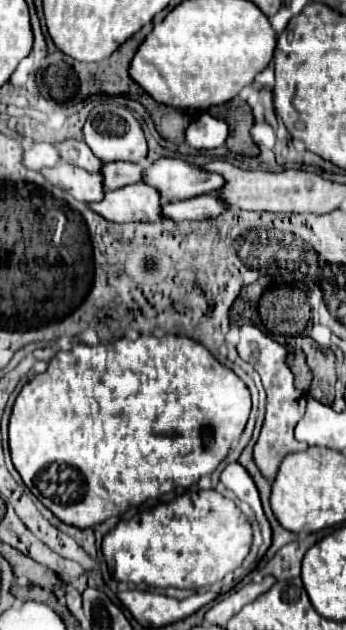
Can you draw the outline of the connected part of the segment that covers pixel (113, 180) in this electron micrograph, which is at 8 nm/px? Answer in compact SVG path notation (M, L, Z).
M114 161L114 163L104 163L102 175L104 175L104 189L120 189L124 185L140 183L140 175L144 173L144 167L140 163L128 163L128 161Z

